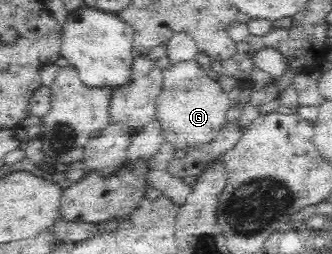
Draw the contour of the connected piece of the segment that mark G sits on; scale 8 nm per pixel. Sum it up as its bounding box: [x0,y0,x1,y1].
[154,60,230,154]

